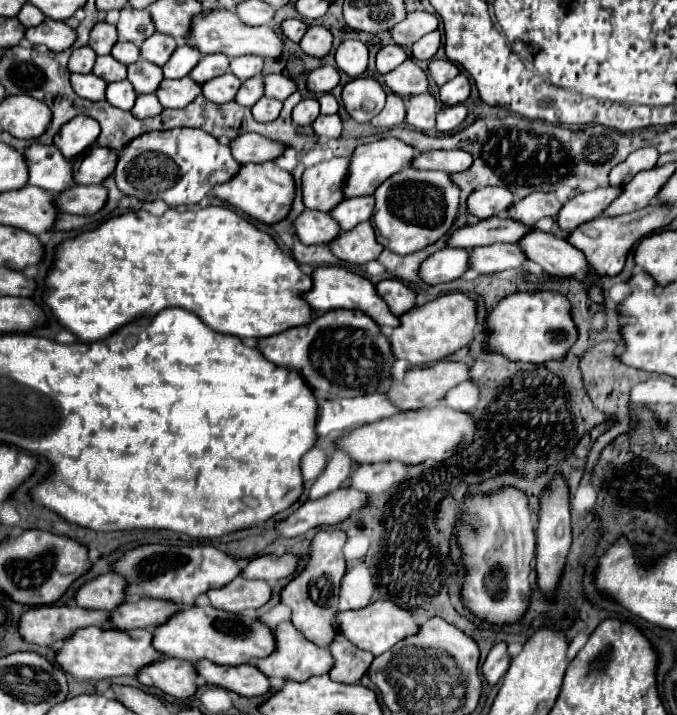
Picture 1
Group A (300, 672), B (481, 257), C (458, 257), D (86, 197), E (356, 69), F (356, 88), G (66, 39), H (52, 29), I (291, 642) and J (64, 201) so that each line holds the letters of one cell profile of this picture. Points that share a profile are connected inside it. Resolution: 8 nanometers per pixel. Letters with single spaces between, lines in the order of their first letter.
A I
B
C
D J
E
F
G H

